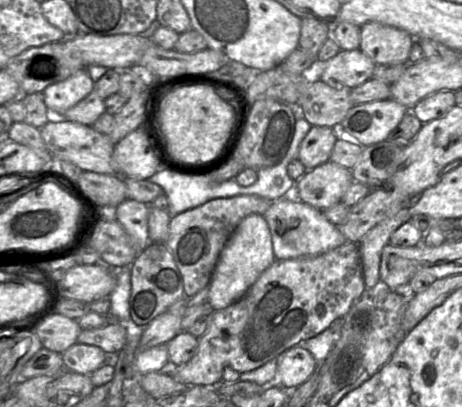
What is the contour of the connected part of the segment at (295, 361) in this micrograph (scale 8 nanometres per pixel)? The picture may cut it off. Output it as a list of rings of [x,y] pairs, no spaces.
[[[293,346],[277,357],[277,379],[273,384],[292,391],[305,383],[315,369],[316,360],[312,354],[300,346]]]

